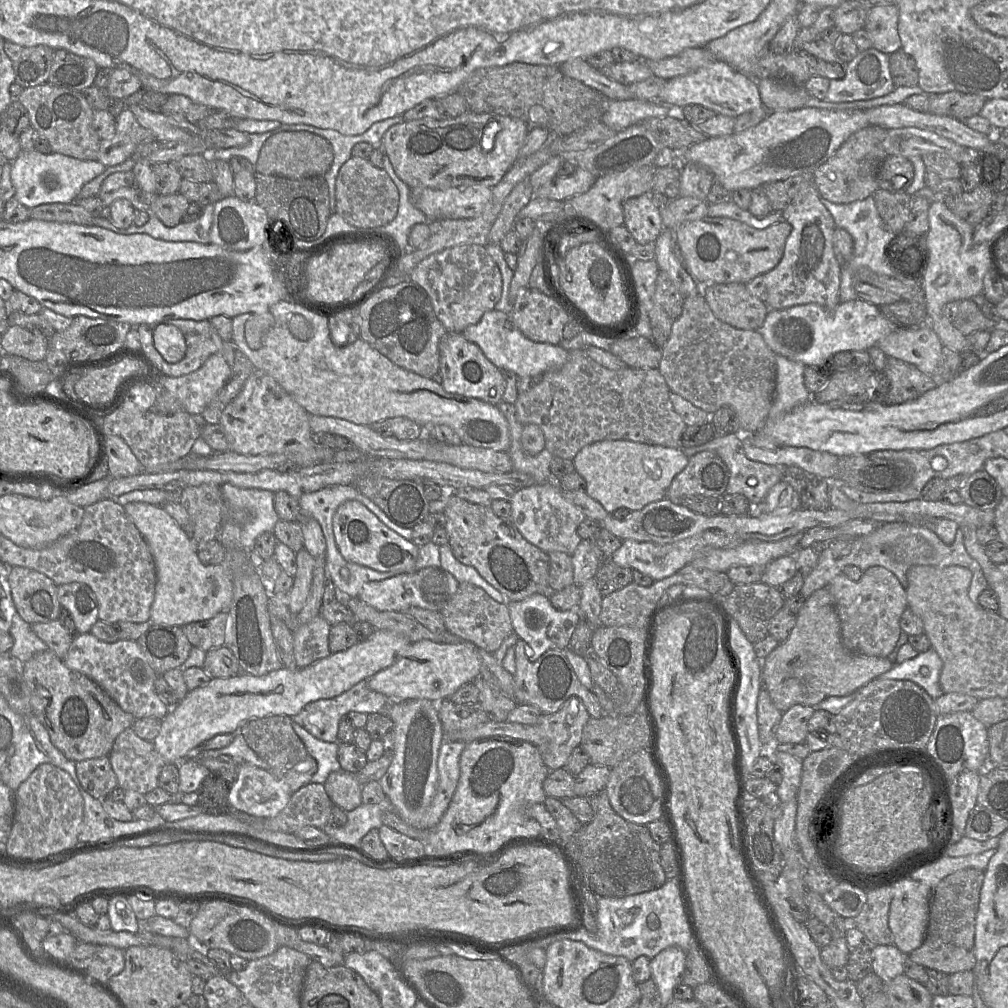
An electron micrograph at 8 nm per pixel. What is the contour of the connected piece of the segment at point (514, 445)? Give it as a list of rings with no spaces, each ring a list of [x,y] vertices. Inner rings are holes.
[[[501,401],[497,406],[508,421],[511,442],[507,452],[511,458],[513,470],[532,476],[536,483],[555,483],[550,471],[553,455],[546,448],[534,456],[525,453],[521,446],[524,425],[516,418],[514,404]]]

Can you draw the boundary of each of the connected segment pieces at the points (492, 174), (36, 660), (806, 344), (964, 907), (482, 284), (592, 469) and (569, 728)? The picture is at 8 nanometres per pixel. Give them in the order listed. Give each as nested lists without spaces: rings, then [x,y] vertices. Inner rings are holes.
[[[468,111],[447,119],[421,118],[399,122],[385,132],[380,145],[397,176],[410,188],[447,189],[478,185],[492,188],[517,161],[528,131],[528,125],[519,118]]]
[[[50,649],[34,654],[21,665],[21,674],[30,690],[32,714],[48,731],[51,743],[69,760],[80,762],[108,756],[118,735],[130,728],[136,720],[123,711],[95,682],[84,674],[69,669]]]
[[[861,299],[840,302],[837,307],[829,311],[822,306],[810,303],[797,305],[782,310],[769,310],[759,333],[762,335],[767,346],[776,354],[790,360],[800,362],[805,366],[829,368],[833,355],[841,351],[862,351],[877,346],[878,342],[897,326],[887,319],[881,312],[880,307]]]
[[[964,868],[947,875],[932,888],[926,935],[922,945],[908,954],[910,960],[946,974],[973,971],[975,924],[983,880],[984,871]]]
[[[477,244],[457,245],[428,256],[413,269],[413,271],[409,275],[409,279],[419,284],[421,287],[423,287],[426,290],[426,292],[428,293],[431,299],[434,312],[437,318],[439,319],[439,321],[445,327],[447,332],[462,333],[468,326],[478,323],[484,313],[495,309],[495,305],[499,301],[502,293],[502,276],[497,264],[494,262],[491,256],[487,253],[486,247],[482,245],[477,245]]]
[[[602,440],[584,446],[574,457],[574,470],[585,482],[586,493],[612,514],[624,507],[641,510],[649,503],[662,500],[674,479],[688,464],[682,449],[645,444],[629,440]]]
[[[576,696],[570,697],[561,708],[553,714],[541,714],[535,724],[540,731],[541,744],[537,746],[544,764],[550,771],[563,768],[573,750],[581,744],[582,732],[590,719],[582,700]]]

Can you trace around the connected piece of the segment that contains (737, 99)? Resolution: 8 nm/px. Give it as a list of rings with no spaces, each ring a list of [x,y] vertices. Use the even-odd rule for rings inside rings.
[[[713,61],[683,76],[665,80],[658,95],[658,102],[674,109],[696,104],[713,110],[716,114],[733,118],[763,106],[756,84],[749,75],[723,61]]]

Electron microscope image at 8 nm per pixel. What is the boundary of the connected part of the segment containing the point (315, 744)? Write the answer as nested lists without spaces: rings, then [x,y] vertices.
[[[291,723],[294,732],[304,743],[308,753],[316,760],[317,770],[311,777],[311,783],[324,784],[329,774],[341,769],[337,753],[339,744],[324,742],[311,735],[305,728]]]

